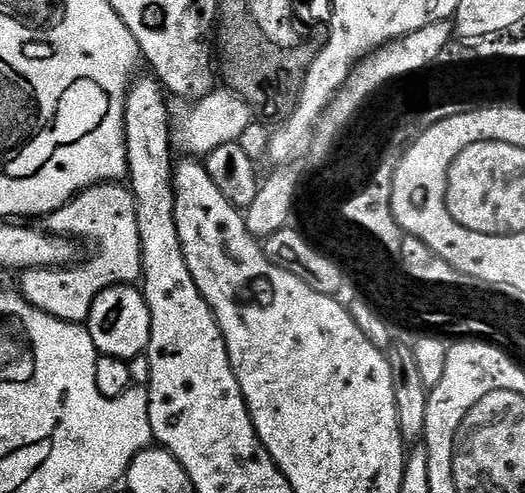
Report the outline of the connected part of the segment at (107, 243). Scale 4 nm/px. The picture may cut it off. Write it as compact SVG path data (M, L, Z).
M116 181L85 189L64 207L46 216L45 223L50 234L88 243L91 256L70 267L38 267L22 272L21 294L37 309L61 321L86 324L93 301L105 289L135 285L142 280L141 233L137 229L137 205L130 186Z

